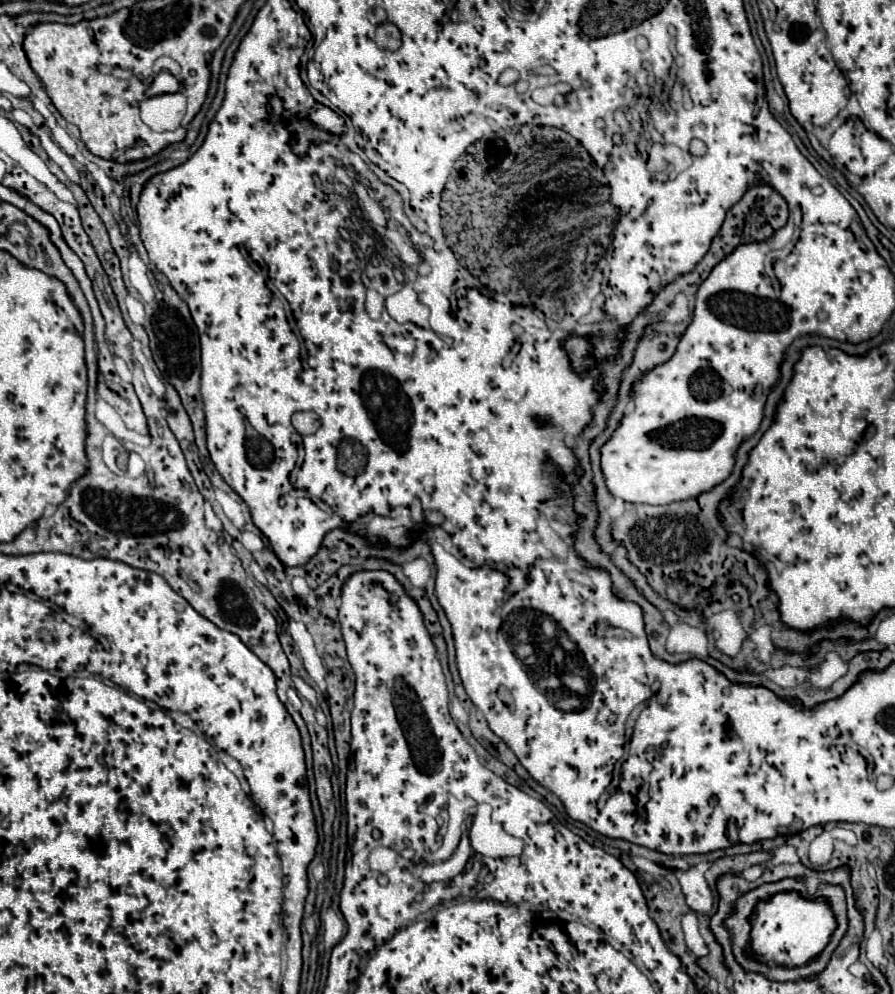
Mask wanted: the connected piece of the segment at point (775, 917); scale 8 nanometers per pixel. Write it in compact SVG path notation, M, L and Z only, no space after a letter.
M779 893L773 899L759 903L751 917L751 925L753 929L749 951L769 965L783 967L803 965L807 963L807 959L819 955L819 951L823 951L823 947L827 945L831 931L835 931L835 919L825 899L807 901L801 899L797 893Z

